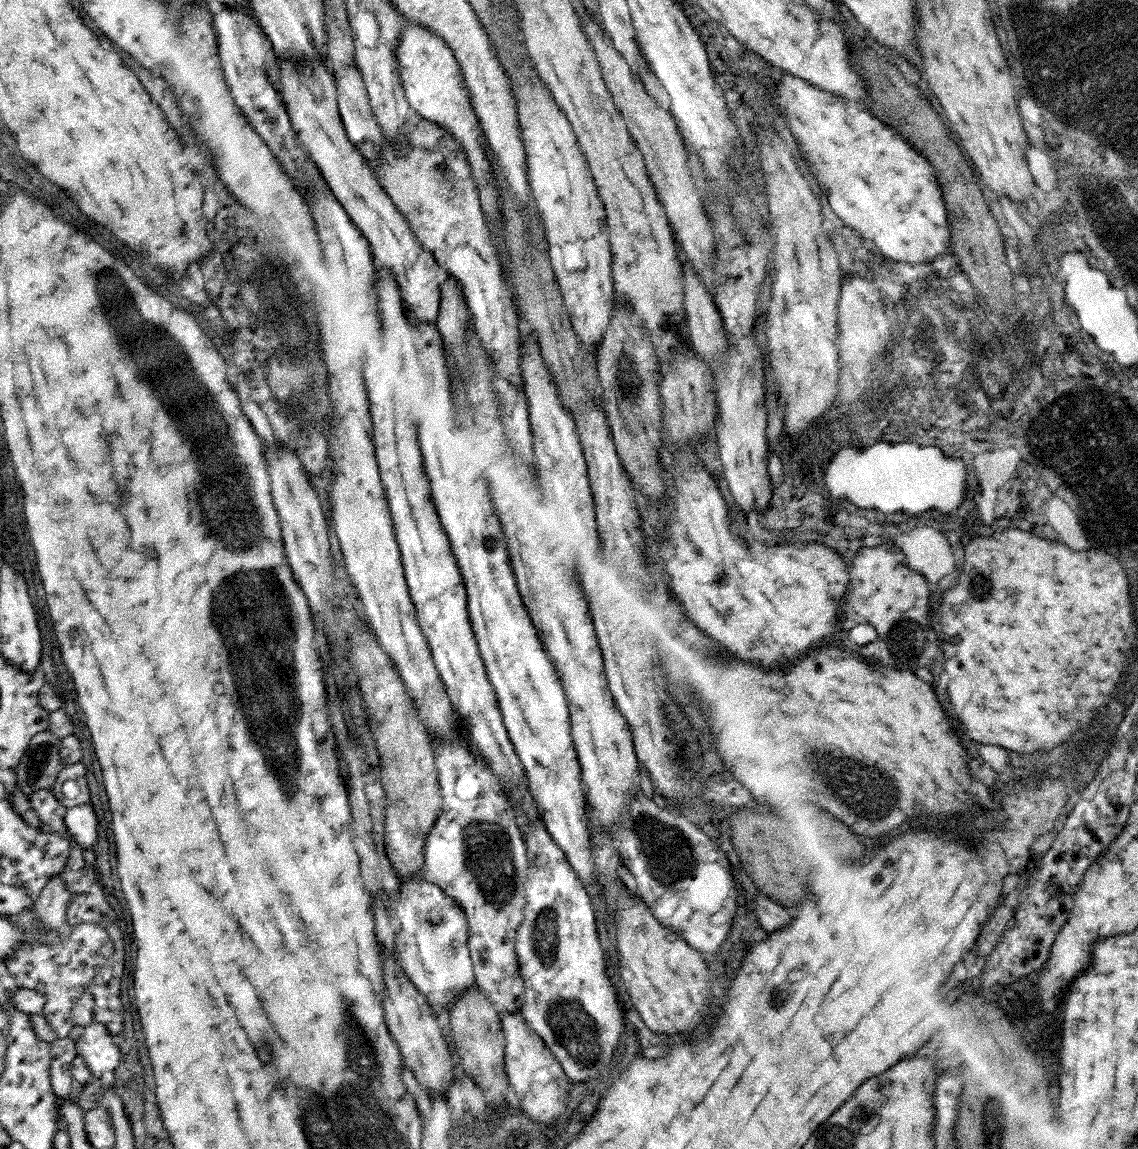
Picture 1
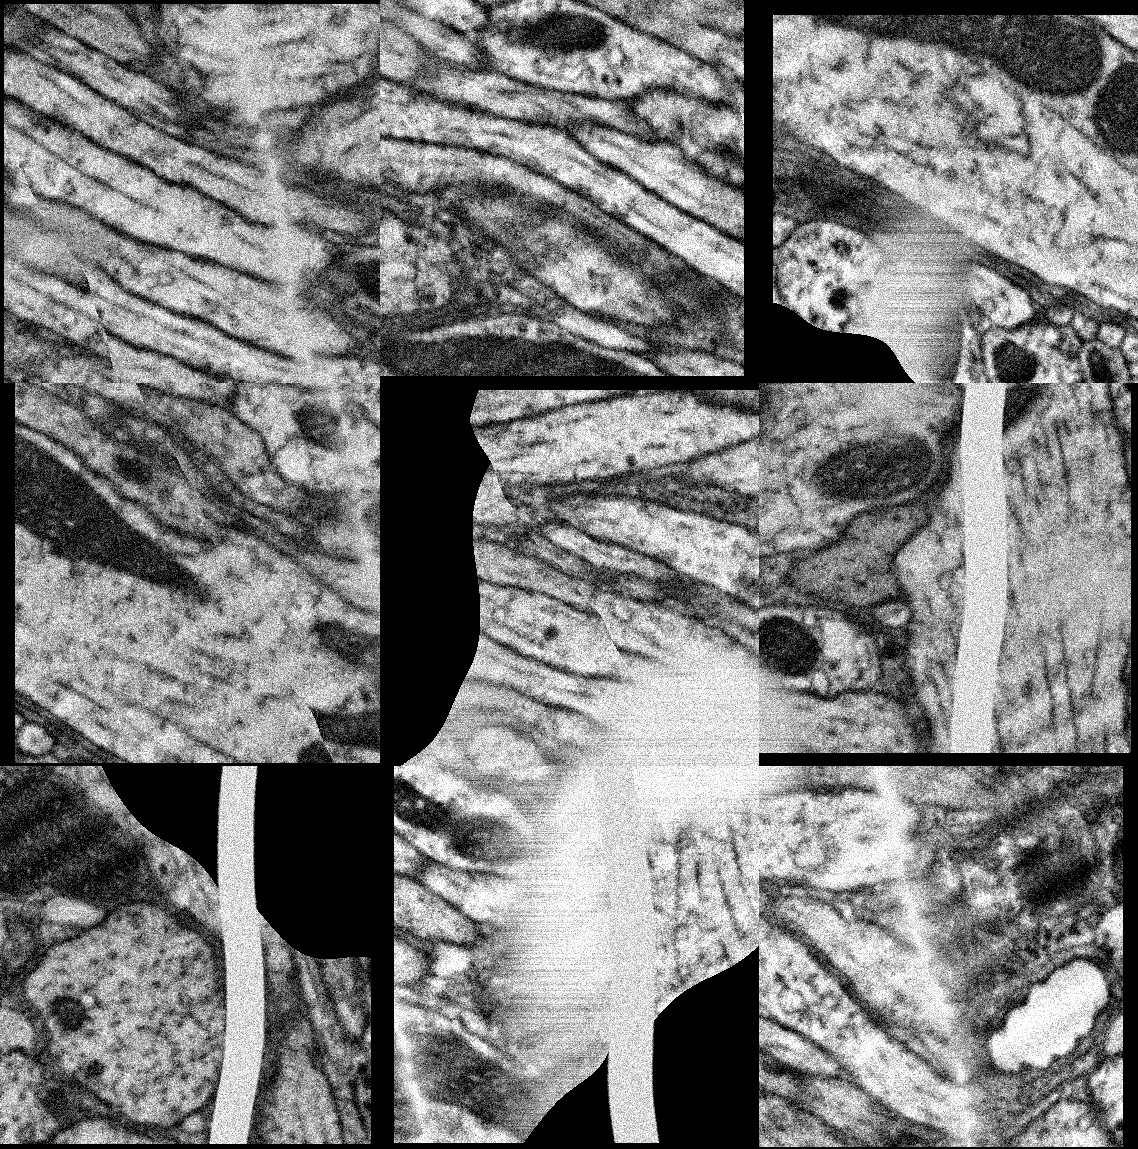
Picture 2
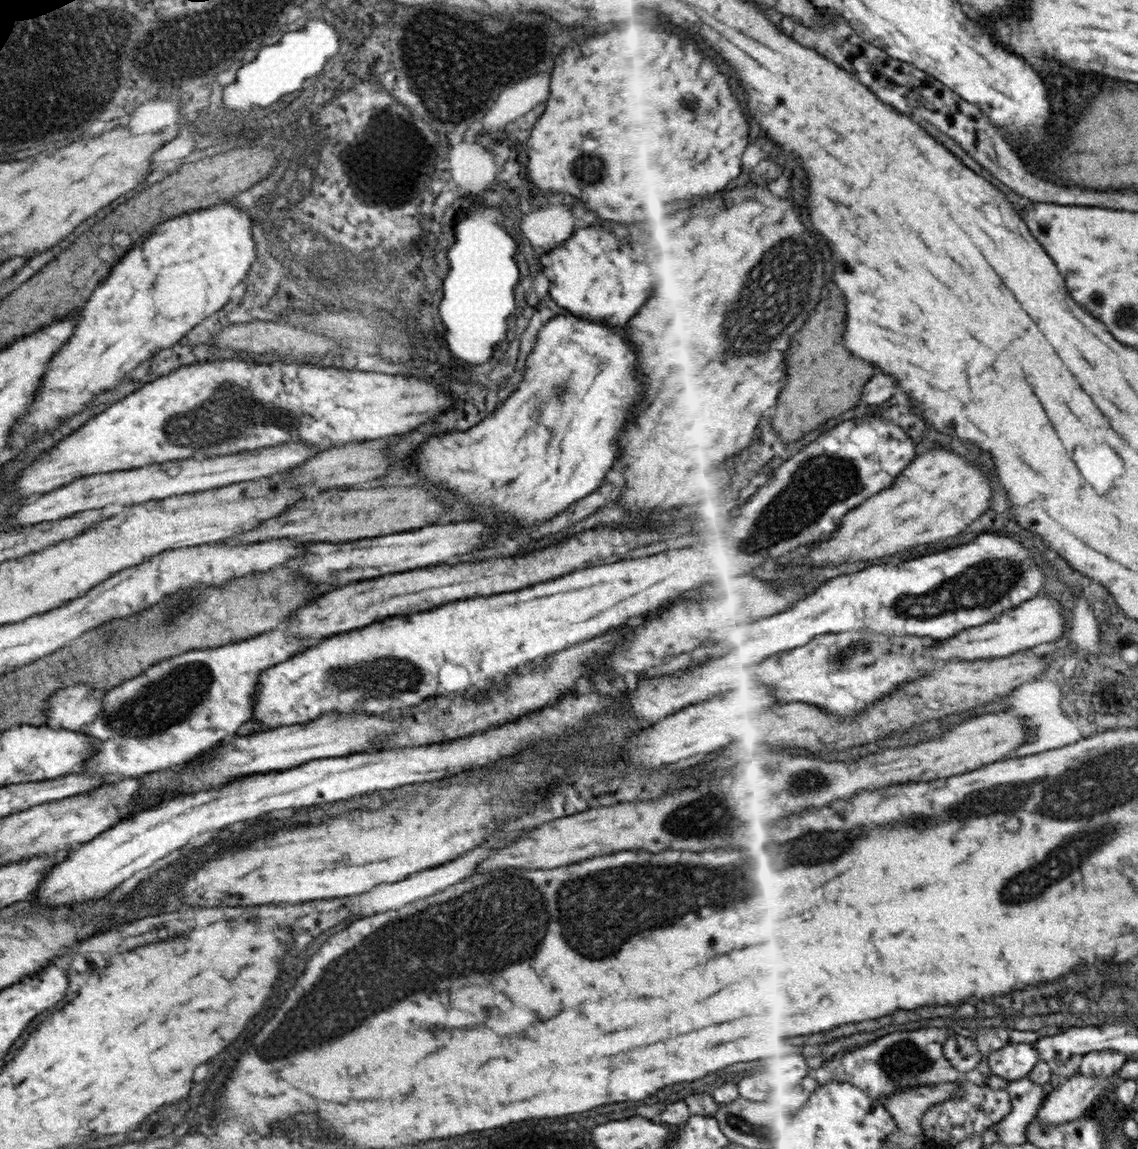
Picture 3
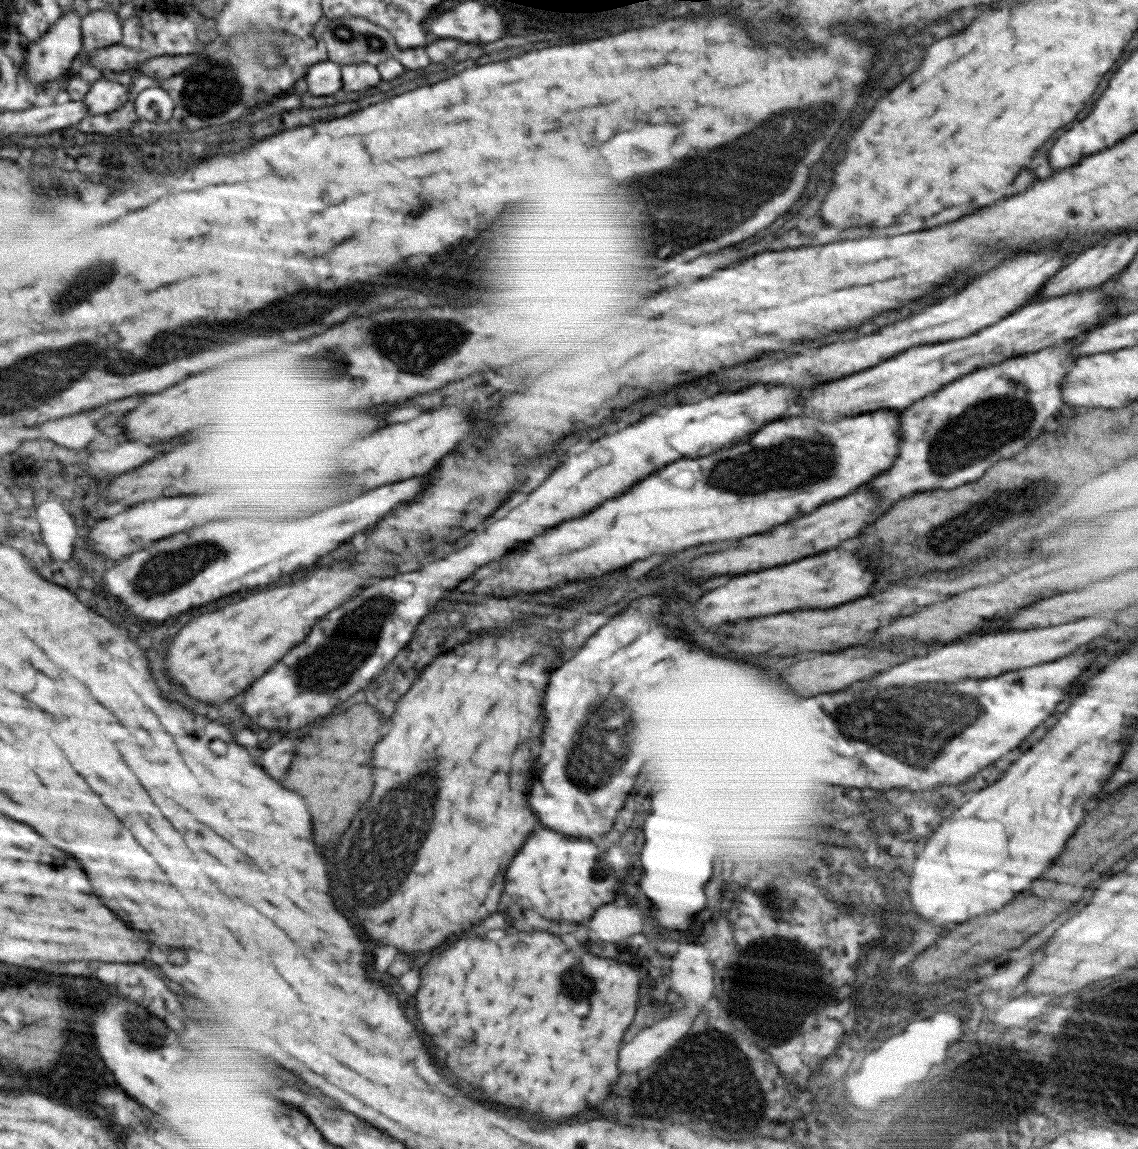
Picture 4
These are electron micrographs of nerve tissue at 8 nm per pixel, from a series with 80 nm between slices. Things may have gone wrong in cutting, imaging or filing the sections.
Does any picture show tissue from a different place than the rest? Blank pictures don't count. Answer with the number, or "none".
none

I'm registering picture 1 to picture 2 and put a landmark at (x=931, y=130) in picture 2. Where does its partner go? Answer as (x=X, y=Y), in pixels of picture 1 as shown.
(x=95, y=475)

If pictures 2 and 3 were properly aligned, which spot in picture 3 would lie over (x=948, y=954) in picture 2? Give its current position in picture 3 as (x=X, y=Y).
(x=367, y=287)

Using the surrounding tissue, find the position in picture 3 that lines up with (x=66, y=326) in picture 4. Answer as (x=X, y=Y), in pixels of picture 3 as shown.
(x=1058, y=838)

